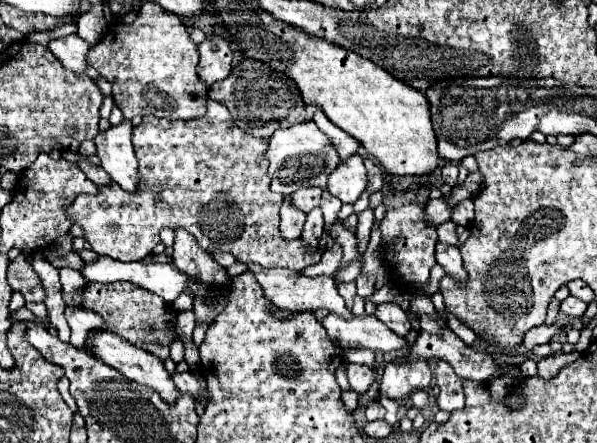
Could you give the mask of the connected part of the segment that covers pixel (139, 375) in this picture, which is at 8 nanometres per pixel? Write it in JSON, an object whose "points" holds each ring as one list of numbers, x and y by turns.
{"points":[[90,331,88,335,88,343,84,349,92,351,92,355,96,355,98,359,102,359,106,365,118,369,124,377,140,383,140,385,146,385,146,387,152,387,156,389,164,401,168,403,174,403,174,399,178,397,178,389,174,387,168,371,164,369,162,361,158,357,154,357,152,353,146,353,144,349,138,349,136,345,130,345,130,341,122,341,118,335,110,333,110,331]]}

